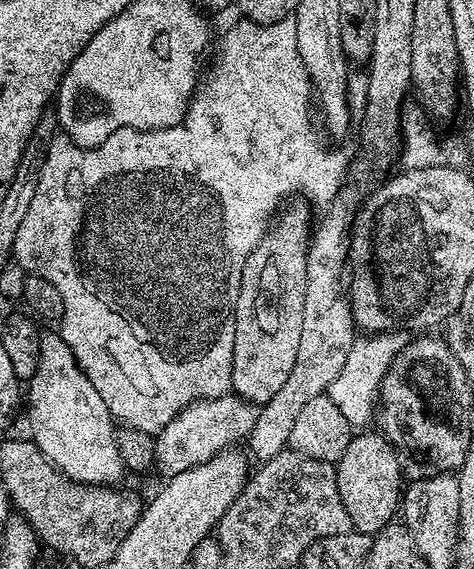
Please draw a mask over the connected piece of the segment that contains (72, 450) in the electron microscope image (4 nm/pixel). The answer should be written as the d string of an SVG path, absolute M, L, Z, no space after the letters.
M47 332L40 336L40 359L32 378L26 382L26 406L28 402L28 422L32 425L31 441L47 456L49 462L60 473L81 484L116 484L126 474L124 462L118 452L114 419L106 408L106 400L98 396L98 388L90 384L84 371L76 365L76 357L66 340L59 333Z

